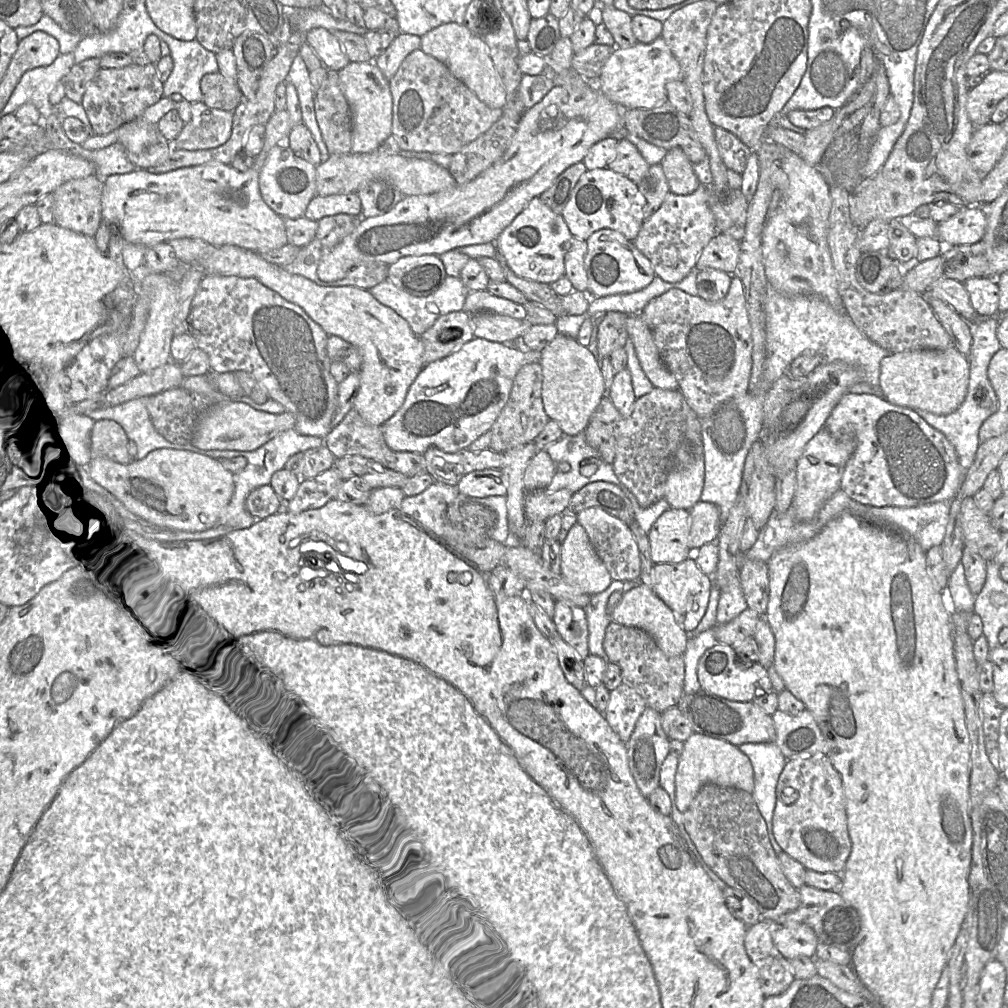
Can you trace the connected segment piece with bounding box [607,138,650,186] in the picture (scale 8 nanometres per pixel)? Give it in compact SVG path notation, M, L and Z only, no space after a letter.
M623 138L619 140L615 154L607 168L629 178L639 186L647 175L650 165L637 147L626 138Z

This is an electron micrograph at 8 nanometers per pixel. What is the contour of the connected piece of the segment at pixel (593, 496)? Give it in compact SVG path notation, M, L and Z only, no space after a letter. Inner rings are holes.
M594 481L582 487L572 495L567 511L577 514L590 507L599 507L627 525L635 521L631 501L617 485L610 482Z

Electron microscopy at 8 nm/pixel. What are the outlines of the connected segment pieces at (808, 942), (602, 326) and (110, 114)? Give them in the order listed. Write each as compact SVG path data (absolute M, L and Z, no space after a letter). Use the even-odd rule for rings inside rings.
M806 924L773 926L772 939L777 950L788 960L798 956L811 958L817 947L817 936Z
M609 311L598 320L597 348L601 359L625 346L629 338L625 327L626 317L625 313Z
M133 63L123 68L101 68L87 84L81 105L89 120L92 135L102 136L140 117L162 97L163 83L159 80L156 65Z

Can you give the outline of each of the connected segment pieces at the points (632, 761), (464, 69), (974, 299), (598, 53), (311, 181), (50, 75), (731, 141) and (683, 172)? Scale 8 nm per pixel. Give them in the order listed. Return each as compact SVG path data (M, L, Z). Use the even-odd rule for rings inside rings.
M646 707L626 742L630 772L646 798L660 786L661 766L670 754L669 742L661 725L661 713Z
M449 22L422 35L420 49L444 63L451 74L466 85L487 106L498 109L504 107L506 91L480 35L471 32L463 24Z
M971 277L963 283L979 318L998 315L999 288L995 278Z
M592 44L578 53L574 53L571 68L587 81L596 81L601 70L614 52L608 45Z
M275 146L259 174L259 190L264 202L282 218L304 217L310 201L317 195L316 167L295 156L290 147Z
M74 52L60 54L49 66L25 72L2 109L1 116L15 112L22 104L31 103L40 112L41 119L48 117L55 110L49 101L50 93L74 64Z
M714 127L714 136L726 168L742 175L752 153L751 149L735 135L722 128Z
M680 147L667 151L661 161L670 192L678 195L692 194L700 185L693 163Z

